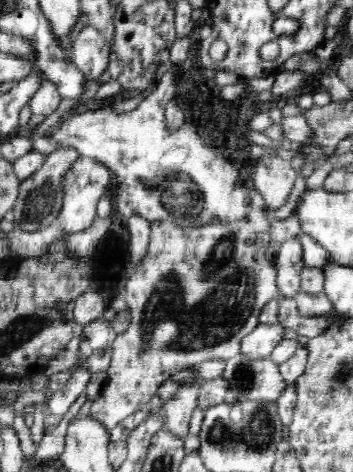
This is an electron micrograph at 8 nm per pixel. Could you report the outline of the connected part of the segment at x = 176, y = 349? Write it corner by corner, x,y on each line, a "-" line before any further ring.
256,192
253,196
247,219
238,224
212,224
204,225
204,227
200,229
181,229
179,226
165,220
158,219
152,222
149,243
145,250
144,258
137,263
136,270
130,273
125,285
124,300
126,300
126,304
128,304
128,308
130,308
130,325
128,325
128,329
126,329
124,333
118,333
116,335
111,345
112,356
109,368
107,369
107,382
101,391
100,399
96,399
91,403
90,415
92,415
92,418
104,423
104,427
107,427
108,431
110,431
120,422
124,421
126,417
134,414
135,411
148,409
148,402
156,395
158,386
164,383
166,379
175,377
182,371
188,371
192,369
192,367
202,364
203,361
227,361
231,357
240,354
241,339
246,337
248,333
252,333
255,327
258,327
258,315
260,315
262,307
264,307
268,301
278,298
277,271
275,266
272,265
274,265
277,259
280,246
286,239
298,236
301,233
301,222
297,220
296,216
291,215
281,221
278,221
274,215
270,216
268,210
266,210
264,198
259,192

